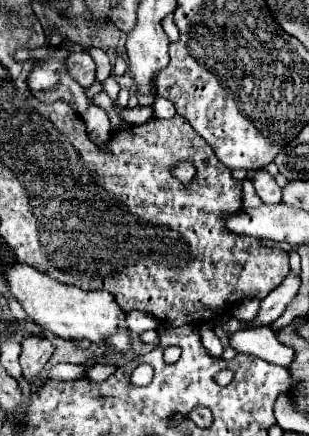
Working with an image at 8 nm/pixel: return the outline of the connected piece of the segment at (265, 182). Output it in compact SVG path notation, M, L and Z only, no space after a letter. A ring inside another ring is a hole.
M258 169L256 175L252 177L252 185L258 193L258 197L264 201L264 203L270 203L270 205L276 205L282 201L282 189L276 185L274 177L264 171L264 169Z

